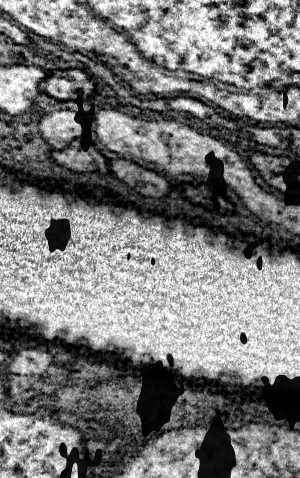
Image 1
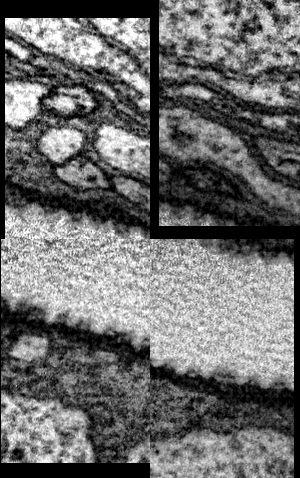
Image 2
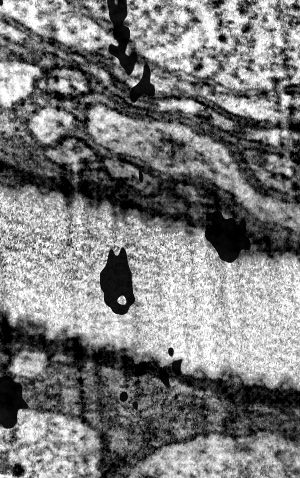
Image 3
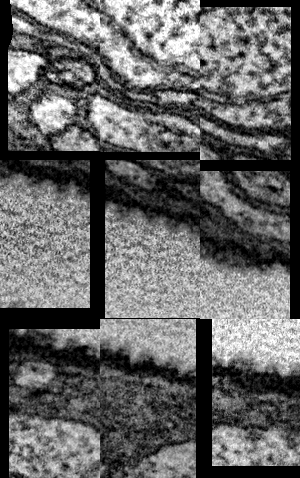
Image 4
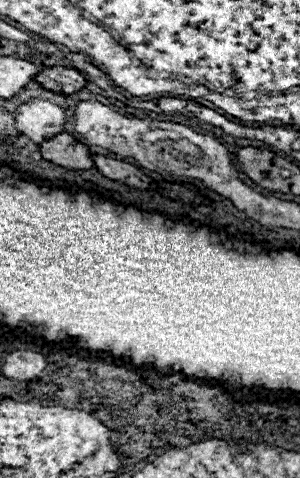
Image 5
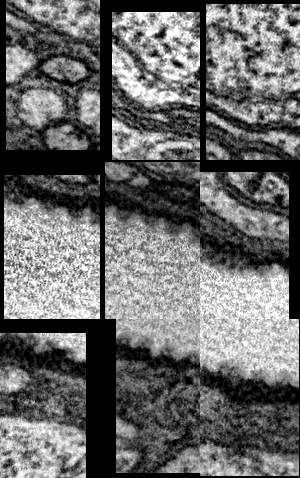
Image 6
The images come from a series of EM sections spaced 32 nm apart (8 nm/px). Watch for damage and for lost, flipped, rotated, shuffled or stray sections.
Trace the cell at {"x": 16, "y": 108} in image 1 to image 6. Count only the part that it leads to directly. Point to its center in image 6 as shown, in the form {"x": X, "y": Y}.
{"x": 10, "y": 65}

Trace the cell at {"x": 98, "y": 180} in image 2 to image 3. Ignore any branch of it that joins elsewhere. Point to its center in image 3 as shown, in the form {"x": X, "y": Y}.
{"x": 71, "y": 154}

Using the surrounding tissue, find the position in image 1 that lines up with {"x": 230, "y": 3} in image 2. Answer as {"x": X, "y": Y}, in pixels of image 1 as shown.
{"x": 221, "y": 17}

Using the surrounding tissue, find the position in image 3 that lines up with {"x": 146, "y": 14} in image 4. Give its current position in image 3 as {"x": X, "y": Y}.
{"x": 146, "y": 22}

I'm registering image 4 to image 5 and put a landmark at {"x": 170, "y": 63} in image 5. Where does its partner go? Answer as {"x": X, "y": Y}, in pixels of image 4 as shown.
{"x": 170, "y": 55}

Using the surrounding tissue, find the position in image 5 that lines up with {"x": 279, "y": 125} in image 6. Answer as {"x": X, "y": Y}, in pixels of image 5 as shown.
{"x": 273, "y": 122}

